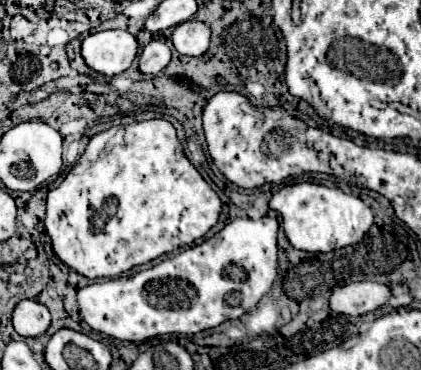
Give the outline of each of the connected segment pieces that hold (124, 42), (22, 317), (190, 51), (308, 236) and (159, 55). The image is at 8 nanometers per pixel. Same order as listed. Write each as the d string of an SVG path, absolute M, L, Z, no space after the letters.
M105 30L87 36L81 44L85 64L105 76L125 72L137 56L137 38L125 30Z
M21 300L13 310L13 328L23 338L37 338L45 334L49 324L49 310L37 300Z
M189 20L173 30L171 42L173 48L183 56L203 56L209 48L209 36L211 30L207 24L199 20Z
M311 182L281 188L269 200L269 208L281 216L281 224L291 246L303 252L331 252L357 244L373 226L373 212L361 198Z
M153 40L141 52L139 72L141 74L159 74L169 64L169 60L171 60L169 46L161 40Z

